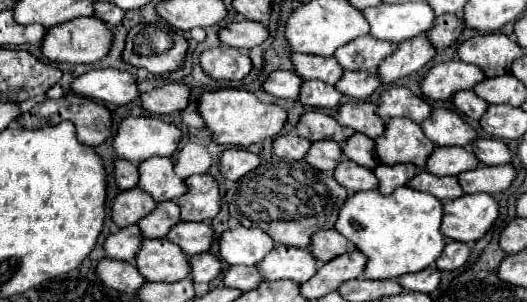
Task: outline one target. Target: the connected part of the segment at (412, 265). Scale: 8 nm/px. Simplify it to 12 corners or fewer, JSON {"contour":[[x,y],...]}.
{"contour":[[349,194],[333,228],[365,278],[419,272],[445,246],[441,200]]}

